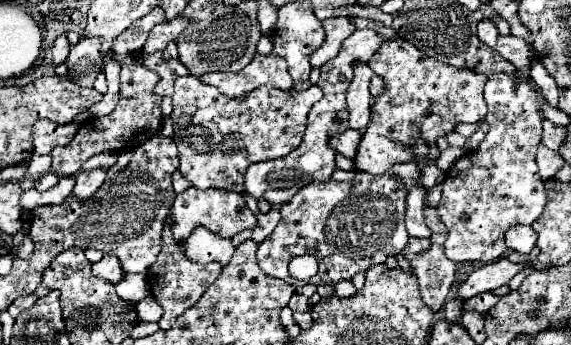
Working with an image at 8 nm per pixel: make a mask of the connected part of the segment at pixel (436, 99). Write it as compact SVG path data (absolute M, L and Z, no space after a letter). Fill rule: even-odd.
M405 39L385 41L385 45L381 45L381 49L371 57L369 67L383 77L385 87L371 107L369 129L363 133L355 157L357 171L381 175L395 163L417 163L425 167L435 165L439 157L437 139L453 131L459 123L483 121L487 113L483 99L483 87L487 83L485 75L427 57ZM417 141L425 141L429 147L429 155L425 159L419 159L413 151Z

